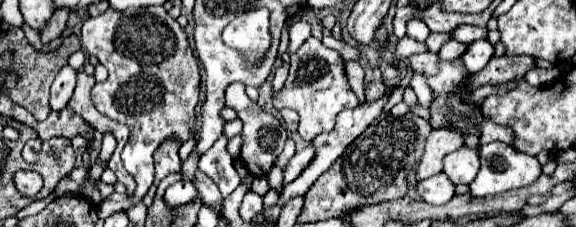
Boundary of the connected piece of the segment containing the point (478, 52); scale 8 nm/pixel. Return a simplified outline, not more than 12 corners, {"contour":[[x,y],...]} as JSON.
{"contour":[[488,39],[468,45],[462,61],[470,73],[486,67],[494,45]]}

